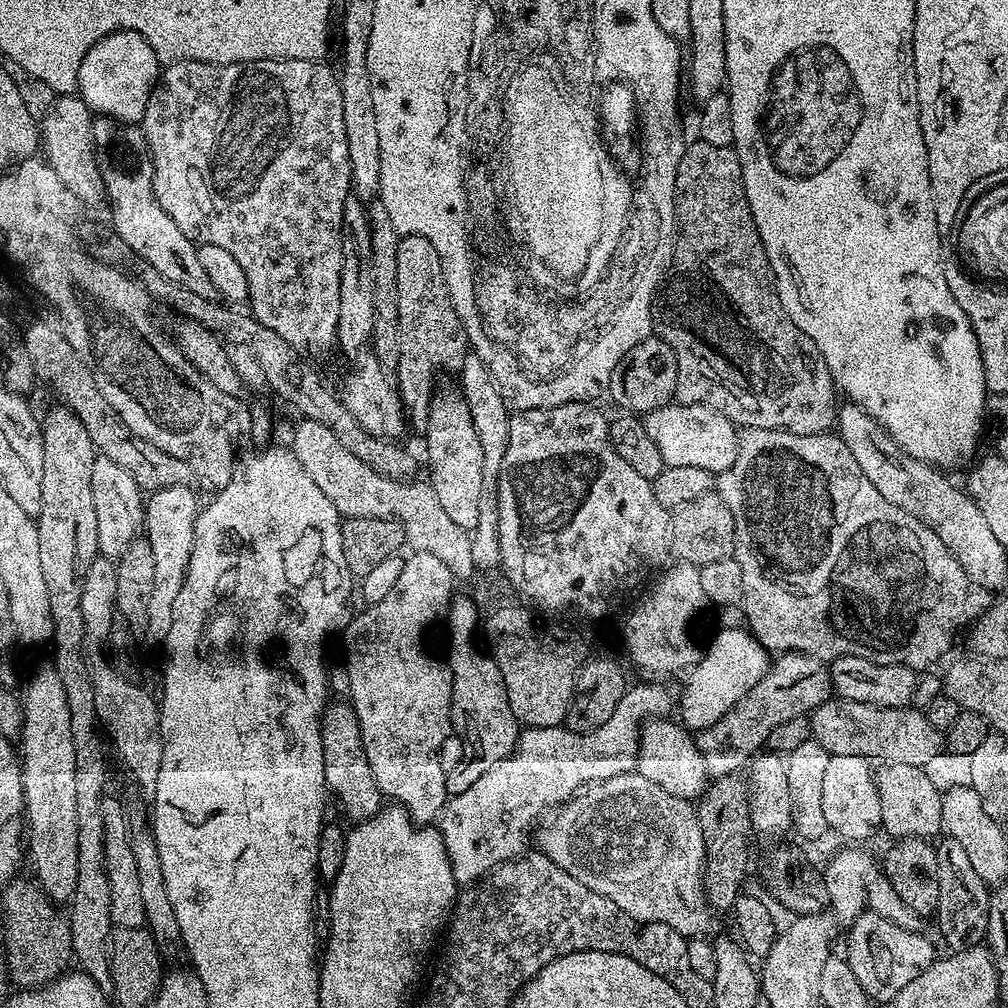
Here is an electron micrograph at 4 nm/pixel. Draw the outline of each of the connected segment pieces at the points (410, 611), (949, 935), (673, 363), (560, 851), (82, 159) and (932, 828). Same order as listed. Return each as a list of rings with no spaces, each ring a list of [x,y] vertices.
[[[412,552],[402,566],[402,575],[394,582],[394,590],[376,604],[368,604],[365,612],[351,617],[342,633],[344,664],[348,667],[348,692],[358,726],[362,730],[362,746],[374,770],[381,797],[390,799],[408,811],[416,822],[432,822],[448,803],[448,776],[440,765],[440,747],[452,732],[452,672],[443,659],[428,653],[424,635],[436,619],[443,617],[452,601],[454,577],[438,558],[425,552]]]
[[[944,838],[936,844],[938,854],[938,911],[934,921],[940,927],[945,942],[952,950],[963,950],[975,944],[984,944],[988,924],[988,899],[986,883],[976,876],[969,857],[961,843]]]
[[[659,335],[647,336],[618,362],[612,375],[612,400],[628,414],[645,414],[673,403],[678,382],[678,362],[672,347]]]
[[[635,771],[588,785],[571,800],[559,805],[557,812],[560,813],[544,829],[539,829],[539,851],[562,866],[566,874],[578,878],[582,886],[590,886],[590,890],[610,898],[614,906],[620,907],[641,925],[665,924],[685,938],[700,938],[708,934],[714,912],[705,906],[704,843],[693,801],[666,794],[662,786]]]
[[[60,94],[57,95],[54,106],[50,106],[50,110],[44,116],[42,123],[39,125],[42,137],[42,156],[48,161],[48,165],[58,174],[58,178],[62,178],[62,182],[67,186],[69,193],[73,197],[81,196],[84,200],[89,200],[92,204],[105,203],[104,183],[102,182],[102,174],[98,170],[98,162],[96,161],[96,145],[92,142],[92,122],[94,113],[92,109],[86,106],[86,102],[80,99],[76,94]]]
[[[888,762],[881,768],[884,769],[881,772],[879,769],[875,773],[874,779],[880,799],[880,824],[882,828],[885,828],[892,835],[892,838],[905,836],[939,837],[944,827],[941,789],[936,788],[934,782],[930,782],[930,778],[926,778],[924,769],[918,766]]]

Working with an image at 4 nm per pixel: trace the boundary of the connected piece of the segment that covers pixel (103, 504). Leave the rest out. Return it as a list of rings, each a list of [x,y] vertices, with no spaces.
[[[97,455],[94,462],[94,474],[90,474],[90,491],[94,494],[94,514],[98,518],[99,555],[113,562],[119,561],[124,551],[133,540],[141,535],[144,526],[145,497],[138,482],[130,478],[118,462],[110,462],[110,458]]]

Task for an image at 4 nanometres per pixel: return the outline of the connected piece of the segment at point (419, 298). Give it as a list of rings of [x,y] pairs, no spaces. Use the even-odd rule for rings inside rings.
[[[401,236],[398,242],[398,362],[394,380],[400,389],[400,400],[410,417],[411,427],[413,424],[420,430],[428,427],[428,408],[437,387],[436,371],[448,368],[452,363],[455,365],[469,347],[468,337],[464,334],[464,323],[458,318],[448,289],[438,250],[434,250],[434,246],[430,246],[430,242],[421,236]]]

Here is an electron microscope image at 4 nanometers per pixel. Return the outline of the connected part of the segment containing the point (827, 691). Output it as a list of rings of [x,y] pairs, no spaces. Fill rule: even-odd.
[[[804,652],[777,655],[766,675],[734,707],[722,714],[714,726],[699,729],[695,741],[704,756],[709,777],[739,773],[767,745],[774,726],[782,726],[782,722],[790,722],[799,716],[807,717],[832,695],[832,673],[825,661]]]

